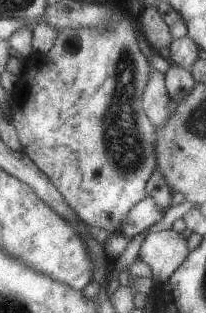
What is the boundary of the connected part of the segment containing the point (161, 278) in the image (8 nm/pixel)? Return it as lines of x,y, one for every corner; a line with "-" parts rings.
175,230
147,233
138,258
151,268
153,281
165,283
189,255
188,239

